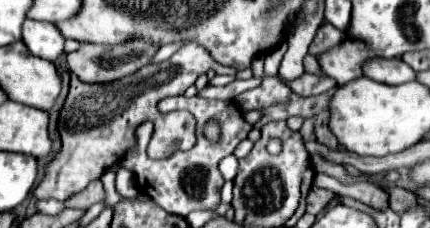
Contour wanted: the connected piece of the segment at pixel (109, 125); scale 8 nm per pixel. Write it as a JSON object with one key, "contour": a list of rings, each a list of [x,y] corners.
{"contour":[[[188,42],[176,54],[172,54],[170,60],[156,66],[144,66],[132,76],[110,84],[84,84],[76,76],[72,76],[70,92],[60,112],[58,124],[62,136],[62,150],[48,164],[46,176],[36,186],[34,196],[38,200],[54,198],[58,202],[66,202],[72,194],[78,194],[90,182],[98,180],[112,164],[122,160],[124,154],[134,148],[134,130],[144,120],[158,118],[156,104],[162,98],[184,94],[184,90],[208,70],[214,70],[216,74],[236,74],[236,70],[220,66],[208,54],[208,50],[194,42]]]}

